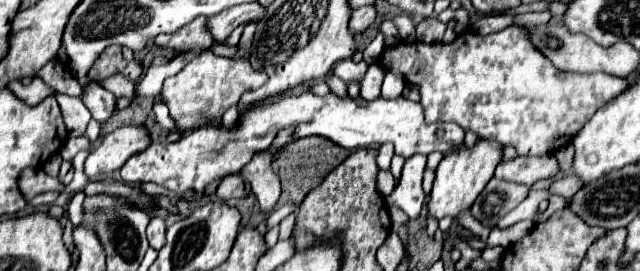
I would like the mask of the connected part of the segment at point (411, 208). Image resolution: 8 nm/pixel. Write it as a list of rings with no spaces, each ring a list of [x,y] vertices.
[[[415,154],[405,160],[403,166],[403,176],[397,188],[385,198],[387,202],[393,202],[399,206],[411,220],[417,220],[425,202],[425,192],[423,192],[423,172],[425,172],[427,156]]]

